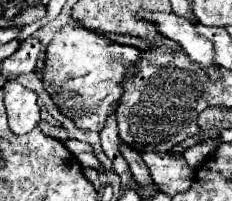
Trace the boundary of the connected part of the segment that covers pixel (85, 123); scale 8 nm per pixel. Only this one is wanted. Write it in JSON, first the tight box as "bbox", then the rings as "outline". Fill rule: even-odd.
{"bbox":[40,25,142,131],"outline":[[[62,25],[46,47],[40,77],[58,111],[70,117],[78,129],[102,131],[106,117],[118,109],[124,95],[122,83],[134,71],[134,63],[140,57],[142,51],[136,47],[112,43],[92,31],[86,31],[84,27]]]}

